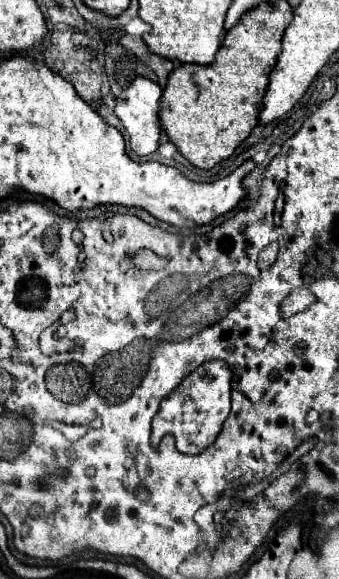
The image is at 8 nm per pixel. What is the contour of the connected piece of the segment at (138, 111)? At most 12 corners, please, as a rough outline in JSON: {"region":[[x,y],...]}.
{"region":[[136,77],[116,115],[136,155],[160,141],[162,89]]}

